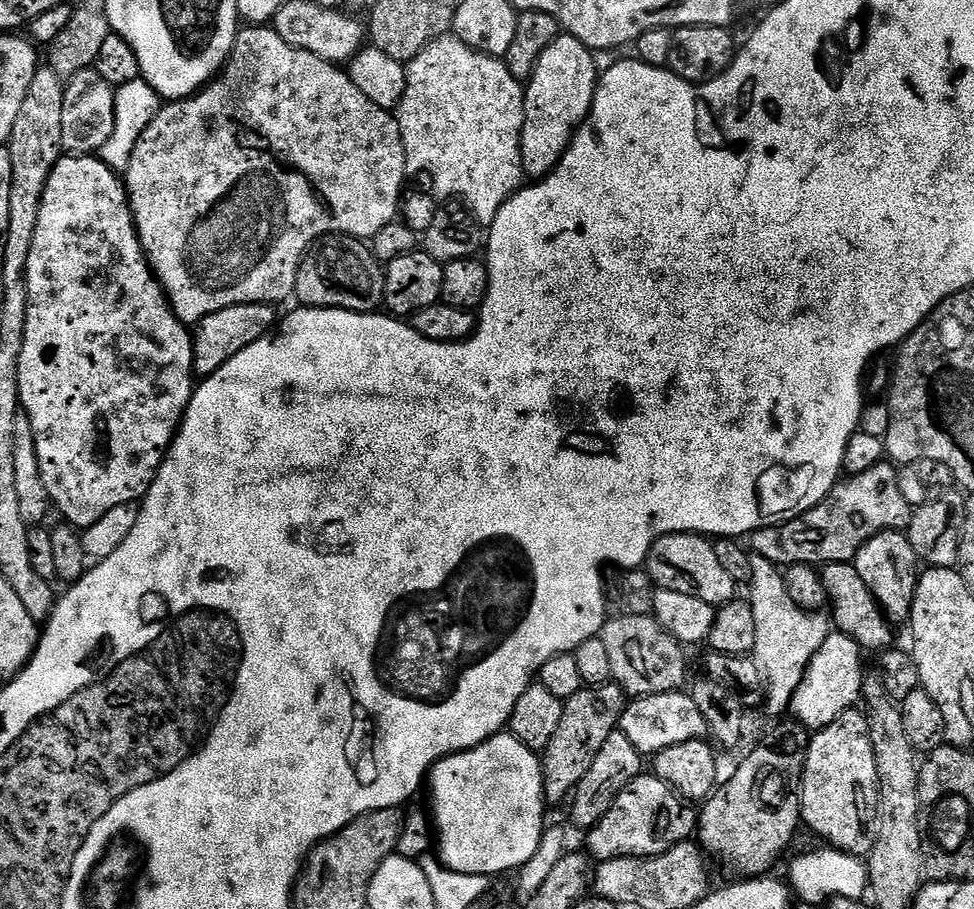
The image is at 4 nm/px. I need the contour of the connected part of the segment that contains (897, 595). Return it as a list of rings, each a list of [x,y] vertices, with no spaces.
[[[903,531],[880,532],[864,544],[854,563],[862,582],[870,586],[885,617],[889,621],[907,621],[912,615],[912,603],[916,601],[918,585],[918,561],[914,554],[914,546],[910,546],[907,535]]]

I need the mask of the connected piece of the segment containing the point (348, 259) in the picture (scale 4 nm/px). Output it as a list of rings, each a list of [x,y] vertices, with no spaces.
[[[326,236],[300,263],[294,296],[300,299],[299,303],[305,308],[337,308],[347,312],[375,313],[385,303],[384,285],[385,269],[365,241],[355,240],[353,236]]]

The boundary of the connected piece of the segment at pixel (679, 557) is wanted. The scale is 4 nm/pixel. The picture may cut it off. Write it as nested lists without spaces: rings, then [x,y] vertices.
[[[694,532],[668,534],[654,542],[650,549],[646,571],[657,589],[674,590],[678,594],[688,594],[700,598],[713,606],[723,606],[737,599],[738,585],[732,579],[729,565],[716,553],[716,548],[707,536],[697,536]]]

